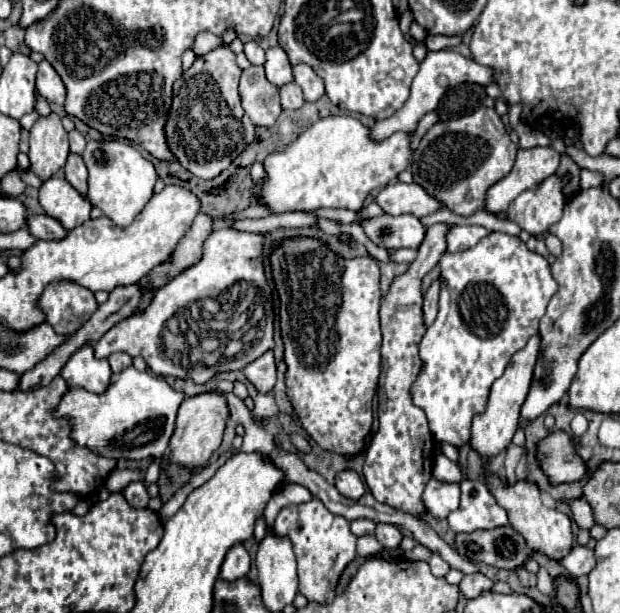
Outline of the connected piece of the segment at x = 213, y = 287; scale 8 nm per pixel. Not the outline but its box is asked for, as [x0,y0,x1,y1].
[95,227,273,383]

